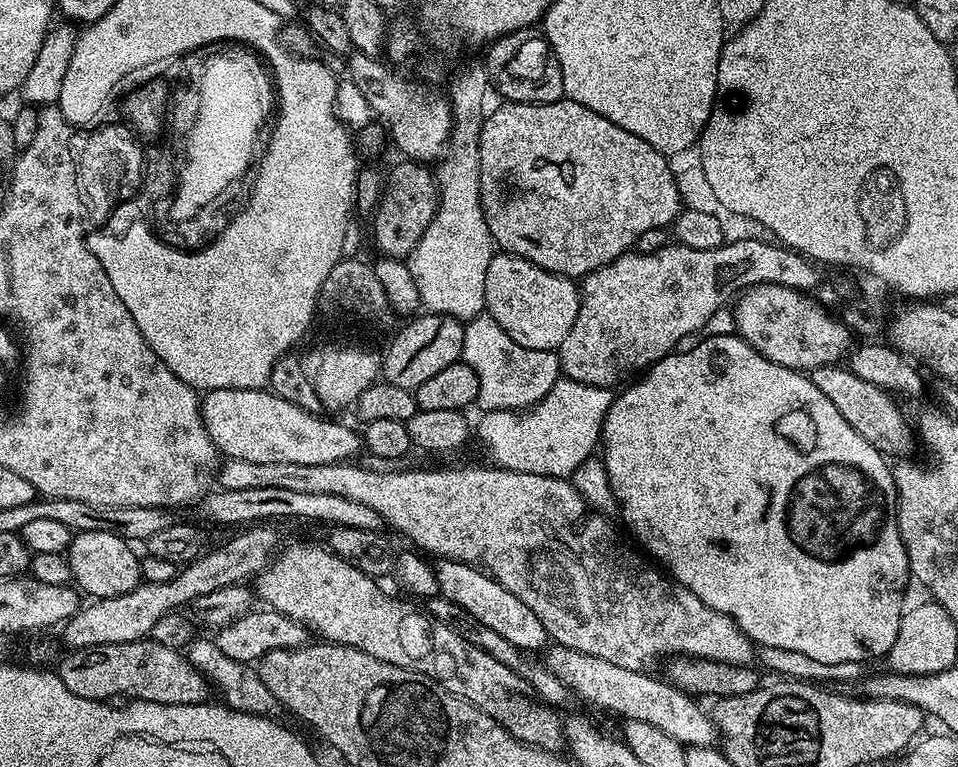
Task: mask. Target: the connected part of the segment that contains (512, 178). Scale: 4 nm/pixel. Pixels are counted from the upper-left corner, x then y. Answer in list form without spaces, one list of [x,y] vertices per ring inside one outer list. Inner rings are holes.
[[[567,98],[553,104],[504,102],[501,105],[501,108],[496,108],[493,112],[491,109],[485,115],[484,125],[480,131],[480,201],[493,245],[500,252],[508,252],[511,256],[524,258],[526,262],[532,262],[534,266],[540,266],[542,270],[559,276],[583,278],[594,270],[614,262],[619,256],[623,256],[635,245],[639,236],[646,234],[646,230],[667,229],[676,219],[676,215],[681,212],[680,188],[672,177],[672,168],[668,165],[669,157],[665,153],[654,150],[650,142],[642,142],[642,138],[630,134],[630,130],[622,130],[622,126],[614,126],[614,122],[602,118],[602,114],[594,114],[594,110]]]

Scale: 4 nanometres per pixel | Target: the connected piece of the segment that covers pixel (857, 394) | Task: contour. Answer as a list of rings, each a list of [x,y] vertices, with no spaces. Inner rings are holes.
[[[822,366],[814,369],[810,375],[814,386],[818,386],[818,390],[822,390],[826,398],[830,398],[830,403],[838,409],[838,414],[842,414],[842,418],[846,418],[846,422],[850,422],[850,426],[854,426],[854,430],[858,430],[858,434],[862,434],[862,438],[870,442],[870,446],[874,446],[888,458],[904,458],[911,453],[908,451],[912,448],[912,440],[914,444],[913,425],[912,428],[908,425],[907,418],[888,392],[858,378],[848,366]]]

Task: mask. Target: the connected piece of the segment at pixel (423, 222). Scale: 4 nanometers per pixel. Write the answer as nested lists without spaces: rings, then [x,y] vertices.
[[[407,158],[400,160],[392,168],[392,173],[387,173],[384,181],[384,193],[376,204],[376,211],[371,217],[372,232],[376,235],[376,248],[381,257],[394,260],[404,260],[414,246],[426,234],[426,226],[436,213],[440,201],[440,194],[436,190],[433,173],[423,163],[413,162]]]

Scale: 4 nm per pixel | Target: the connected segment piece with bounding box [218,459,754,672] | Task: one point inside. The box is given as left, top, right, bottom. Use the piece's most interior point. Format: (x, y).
(592, 592)

